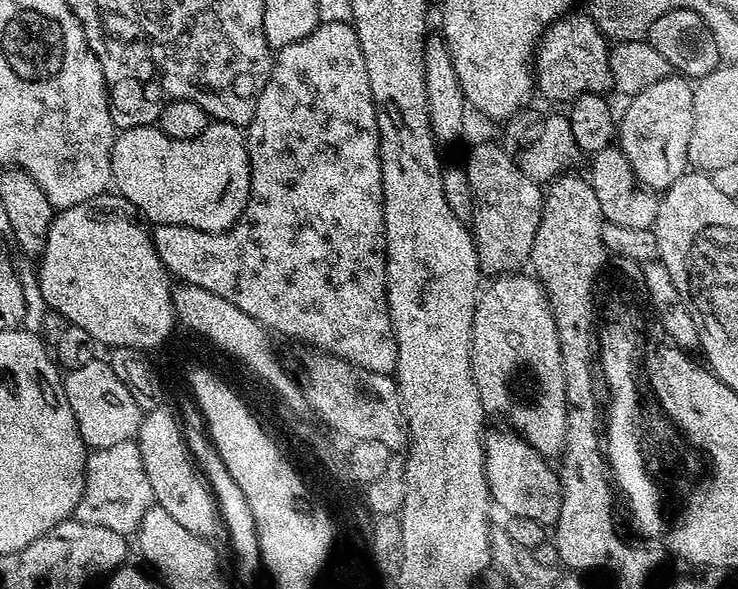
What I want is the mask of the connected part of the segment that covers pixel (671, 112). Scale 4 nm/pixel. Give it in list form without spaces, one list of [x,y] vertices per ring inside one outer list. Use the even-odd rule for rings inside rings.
[[[670,74],[664,80],[654,82],[646,90],[631,97],[624,108],[624,113],[618,116],[618,149],[624,156],[629,168],[635,176],[638,185],[645,189],[656,191],[656,194],[667,190],[677,178],[683,176],[689,167],[688,139],[692,129],[692,93],[693,85],[679,74]]]

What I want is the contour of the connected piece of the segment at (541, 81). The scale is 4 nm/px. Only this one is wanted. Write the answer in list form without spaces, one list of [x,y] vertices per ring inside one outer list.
[[[572,15],[561,16],[546,29],[534,56],[534,84],[548,100],[571,102],[580,96],[607,93],[610,88],[610,48],[604,33],[596,27],[591,15]]]

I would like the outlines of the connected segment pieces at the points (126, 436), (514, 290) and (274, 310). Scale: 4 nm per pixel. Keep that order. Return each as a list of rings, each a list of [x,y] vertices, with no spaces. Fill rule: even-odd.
[[[97,358],[86,362],[86,366],[78,366],[78,370],[68,372],[63,377],[63,382],[80,437],[89,449],[118,446],[120,442],[132,440],[139,433],[142,413],[138,402],[134,402],[134,394],[130,394],[126,382],[114,374],[107,359]]]
[[[509,274],[493,279],[489,284],[492,285],[479,293],[472,323],[472,377],[478,386],[480,405],[489,417],[501,416],[508,423],[505,425],[521,436],[533,451],[545,458],[559,457],[564,450],[564,432],[568,428],[568,399],[564,393],[556,327],[544,293],[528,274]]]
[[[321,22],[306,38],[279,49],[274,56],[272,73],[256,100],[256,113],[252,123],[246,129],[248,161],[252,167],[248,205],[244,207],[239,220],[227,232],[203,232],[197,228],[187,228],[177,224],[156,224],[154,243],[158,258],[163,262],[164,267],[177,281],[202,286],[202,290],[210,290],[210,294],[218,294],[218,298],[226,298],[226,302],[234,302],[238,310],[242,310],[273,333],[281,332],[282,335],[293,336],[304,344],[313,344],[314,347],[321,348],[319,350],[321,353],[334,356],[344,364],[365,368],[367,372],[395,373],[396,335],[388,313],[384,191],[380,169],[380,131],[376,125],[377,111],[376,103],[370,94],[370,78],[366,74],[366,62],[360,39],[351,23]]]

